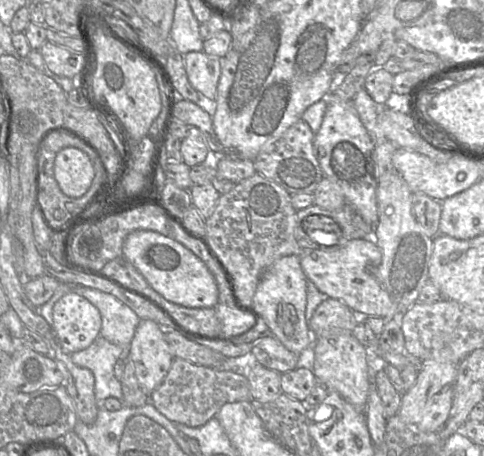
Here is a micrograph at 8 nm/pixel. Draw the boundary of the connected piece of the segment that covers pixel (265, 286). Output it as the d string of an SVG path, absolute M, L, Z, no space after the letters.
M297 255L281 257L262 274L251 308L262 319L271 335L274 335L288 350L299 355L313 344L314 337L305 318L307 302L307 277Z

